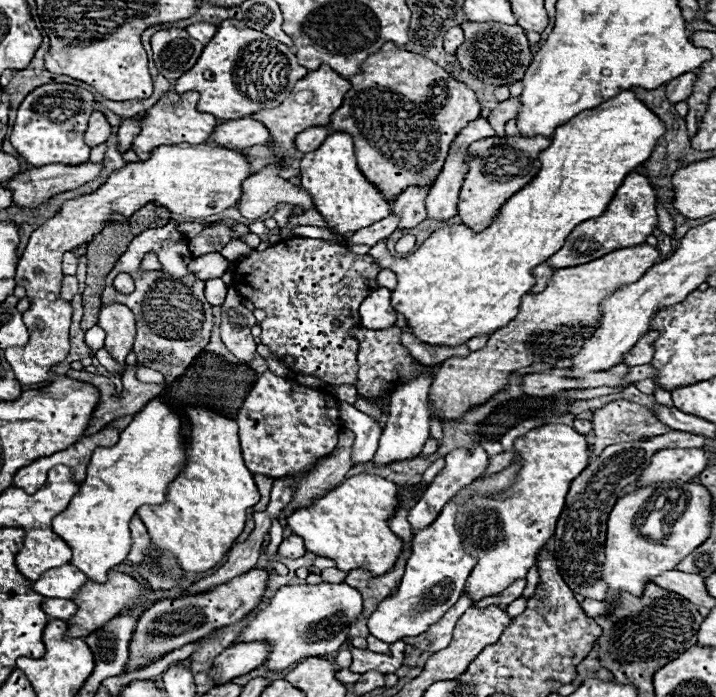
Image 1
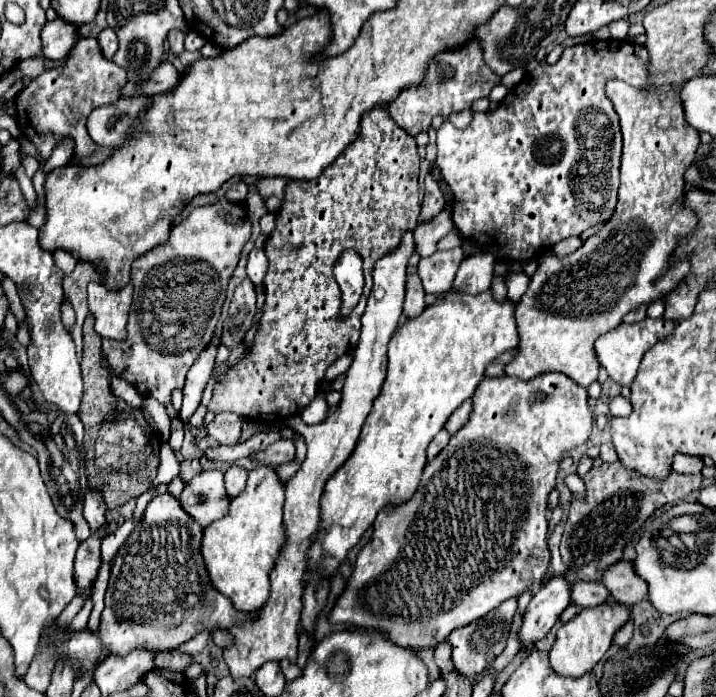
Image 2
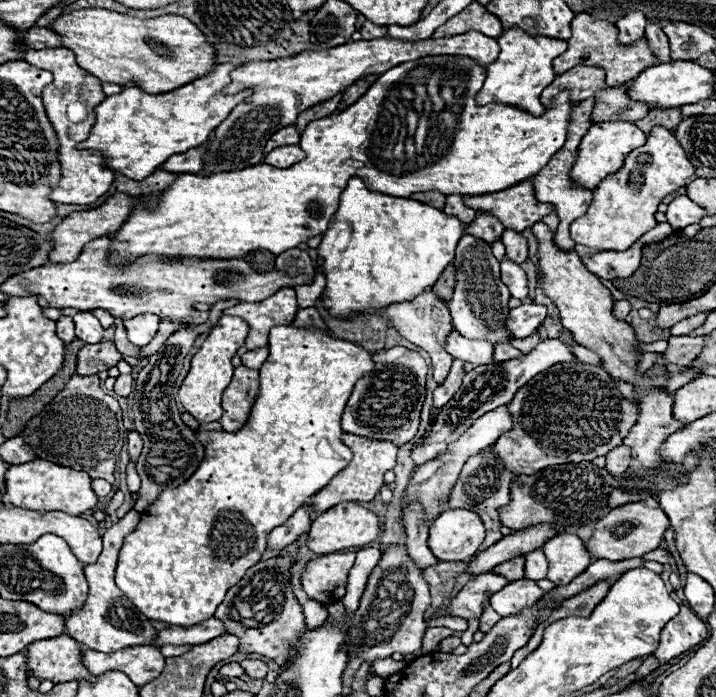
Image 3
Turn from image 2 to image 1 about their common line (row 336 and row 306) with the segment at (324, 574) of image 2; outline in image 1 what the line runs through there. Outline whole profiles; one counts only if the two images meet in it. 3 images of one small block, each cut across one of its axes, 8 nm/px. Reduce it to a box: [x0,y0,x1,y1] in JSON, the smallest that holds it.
[368,90,664,346]

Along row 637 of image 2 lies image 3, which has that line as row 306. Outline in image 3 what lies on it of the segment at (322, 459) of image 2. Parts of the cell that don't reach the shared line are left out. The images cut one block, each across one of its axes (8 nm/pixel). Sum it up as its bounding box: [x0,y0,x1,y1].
[224,288,298,348]

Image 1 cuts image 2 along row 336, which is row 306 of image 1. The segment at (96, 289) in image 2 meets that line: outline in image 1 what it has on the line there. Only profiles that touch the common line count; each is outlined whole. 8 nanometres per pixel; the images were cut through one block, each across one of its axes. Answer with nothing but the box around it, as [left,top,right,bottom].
[98,304,134,364]

